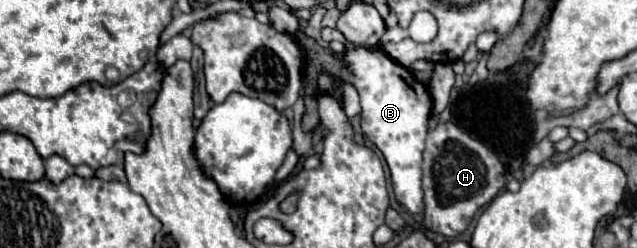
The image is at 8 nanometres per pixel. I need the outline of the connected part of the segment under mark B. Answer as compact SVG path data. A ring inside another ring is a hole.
M400 26L390 28L382 38L378 48L348 48L342 42L330 42L330 50L338 52L342 56L342 62L352 72L352 84L356 86L360 94L362 104L362 132L368 140L372 140L378 150L384 154L390 176L392 176L392 188L396 194L396 200L412 214L424 212L424 192L420 188L422 184L422 152L424 152L424 140L428 132L428 118L432 112L432 98L426 84L416 82L416 92L406 84L404 78L412 78L412 74L396 64L382 48L386 42L394 42L396 38L406 38L408 32Z

